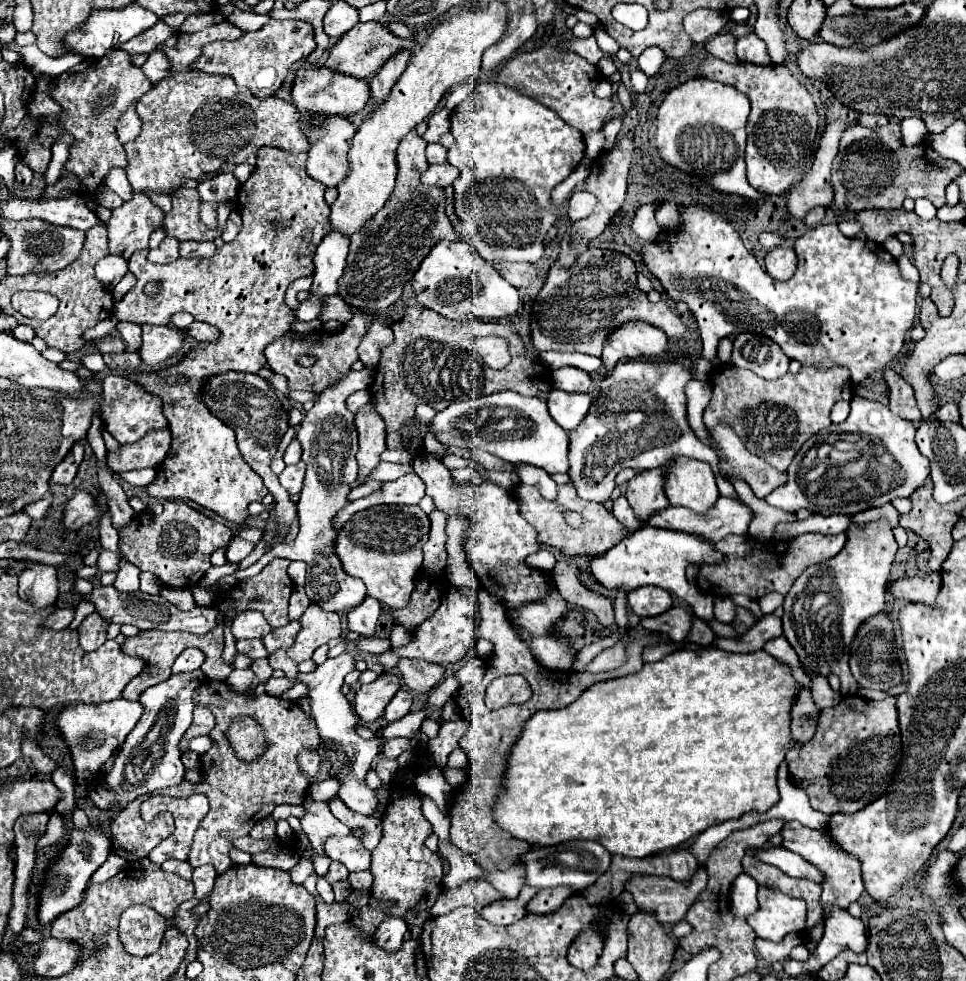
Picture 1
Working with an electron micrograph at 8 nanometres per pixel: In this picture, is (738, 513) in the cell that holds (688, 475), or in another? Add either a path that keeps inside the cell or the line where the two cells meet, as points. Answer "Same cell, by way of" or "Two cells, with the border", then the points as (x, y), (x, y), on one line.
Two cells, with the border (671, 506), (681, 506), (692, 509), (697, 513), (702, 513), (713, 507), (715, 501), (720, 496)

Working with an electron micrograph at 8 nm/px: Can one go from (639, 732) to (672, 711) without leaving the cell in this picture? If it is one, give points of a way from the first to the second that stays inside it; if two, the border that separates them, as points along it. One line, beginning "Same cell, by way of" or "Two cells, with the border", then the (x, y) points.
Same cell, by way of (640, 738)

